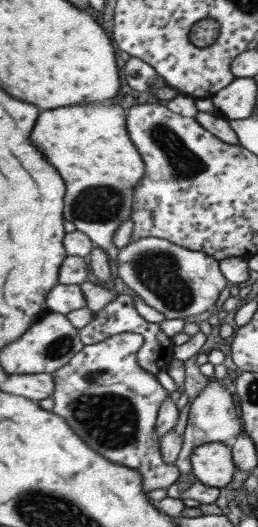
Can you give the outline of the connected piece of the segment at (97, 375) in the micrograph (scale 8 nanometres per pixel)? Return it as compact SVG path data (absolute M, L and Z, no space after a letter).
M117 333L100 343L84 345L81 351L74 354L56 371L49 373L53 376L54 387L52 411L65 419L66 425L98 455L105 457L112 463L129 467L141 475L143 491L164 489L176 481L179 471L173 463L162 461L158 437L154 433L157 408L167 399L168 392L158 384L156 376L144 371L136 365L136 352L142 346L143 337L137 333Z

